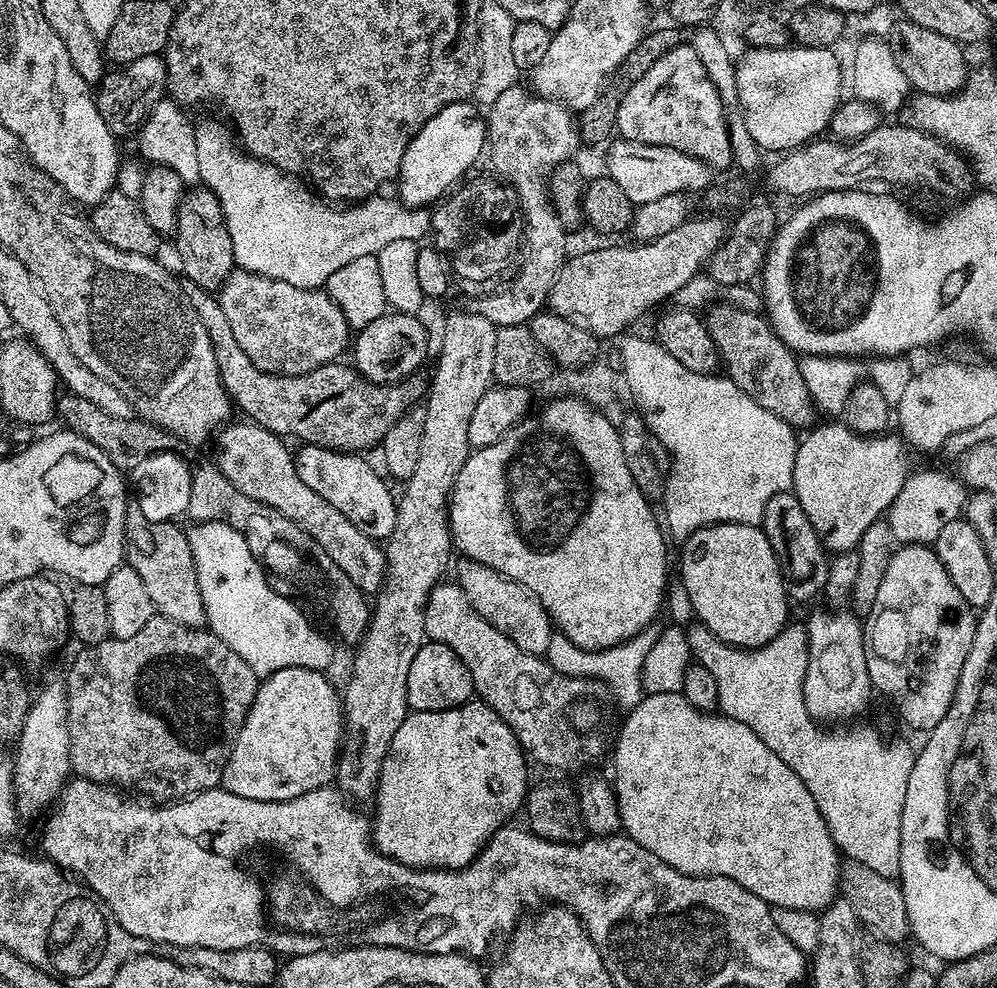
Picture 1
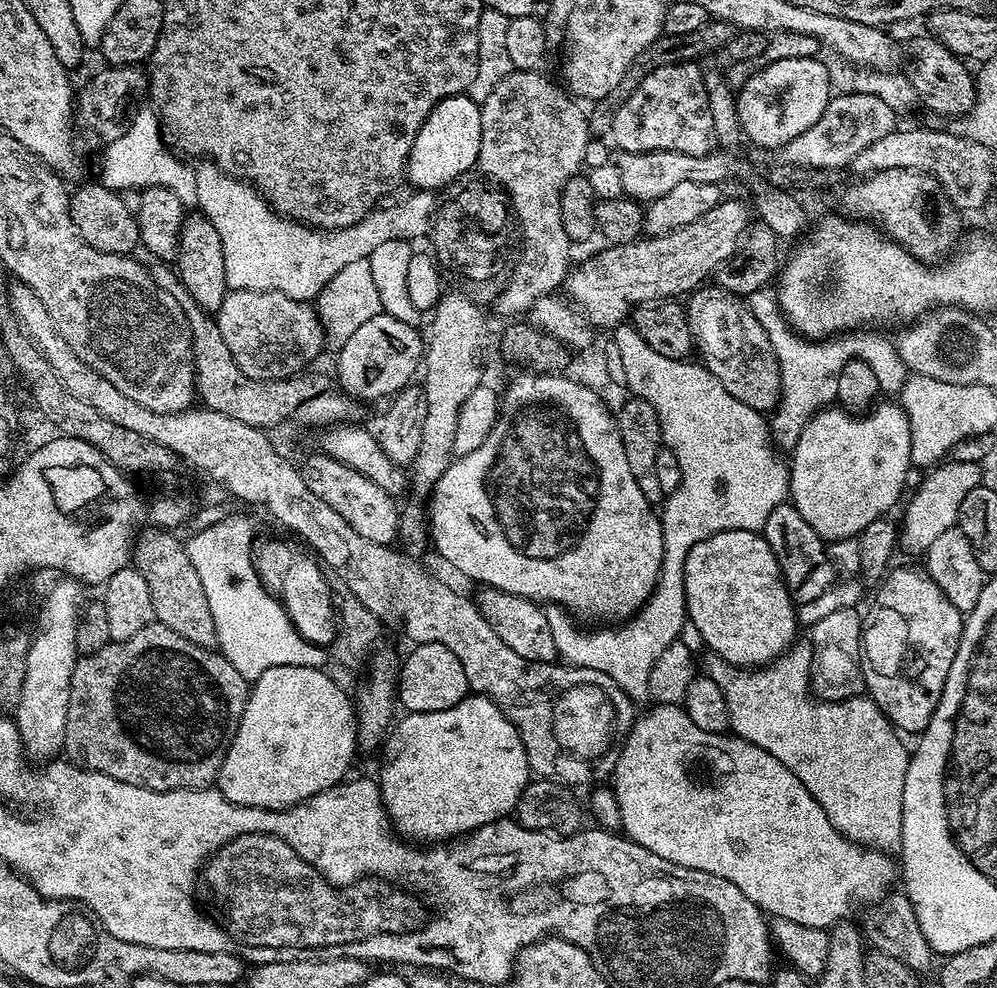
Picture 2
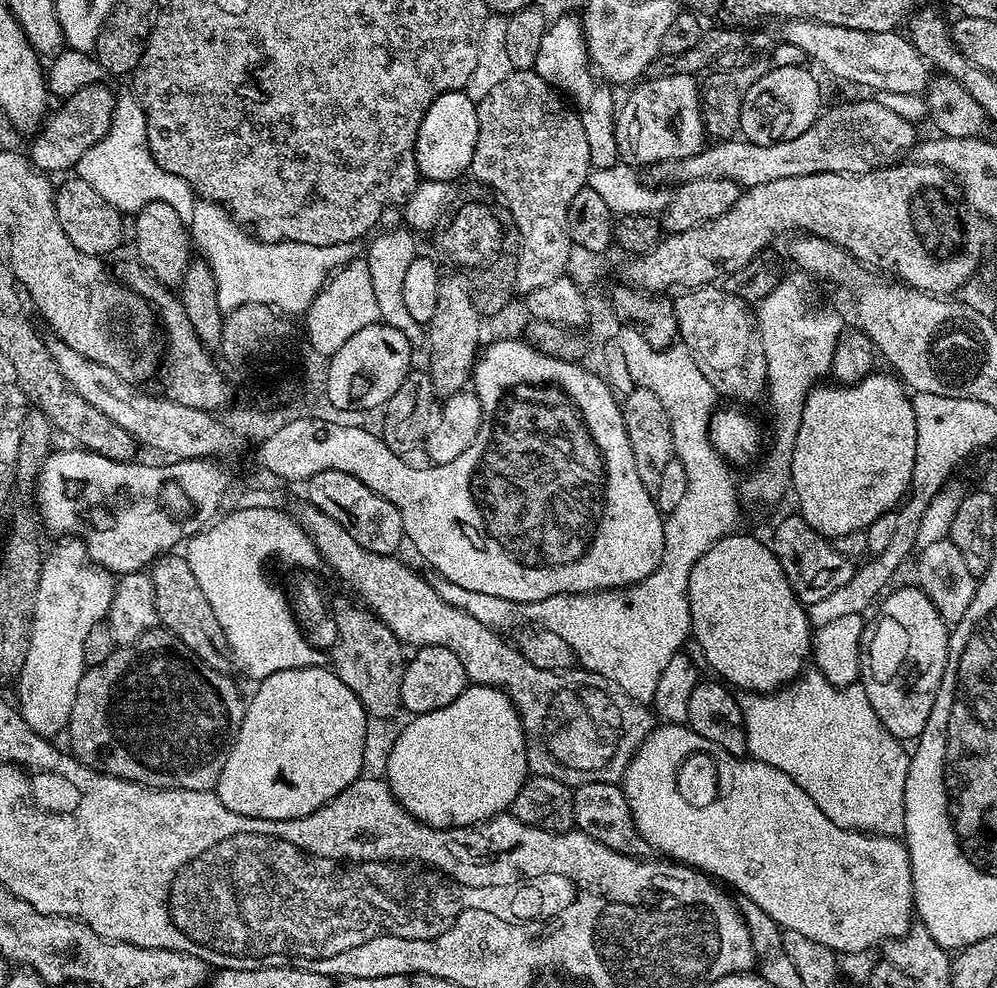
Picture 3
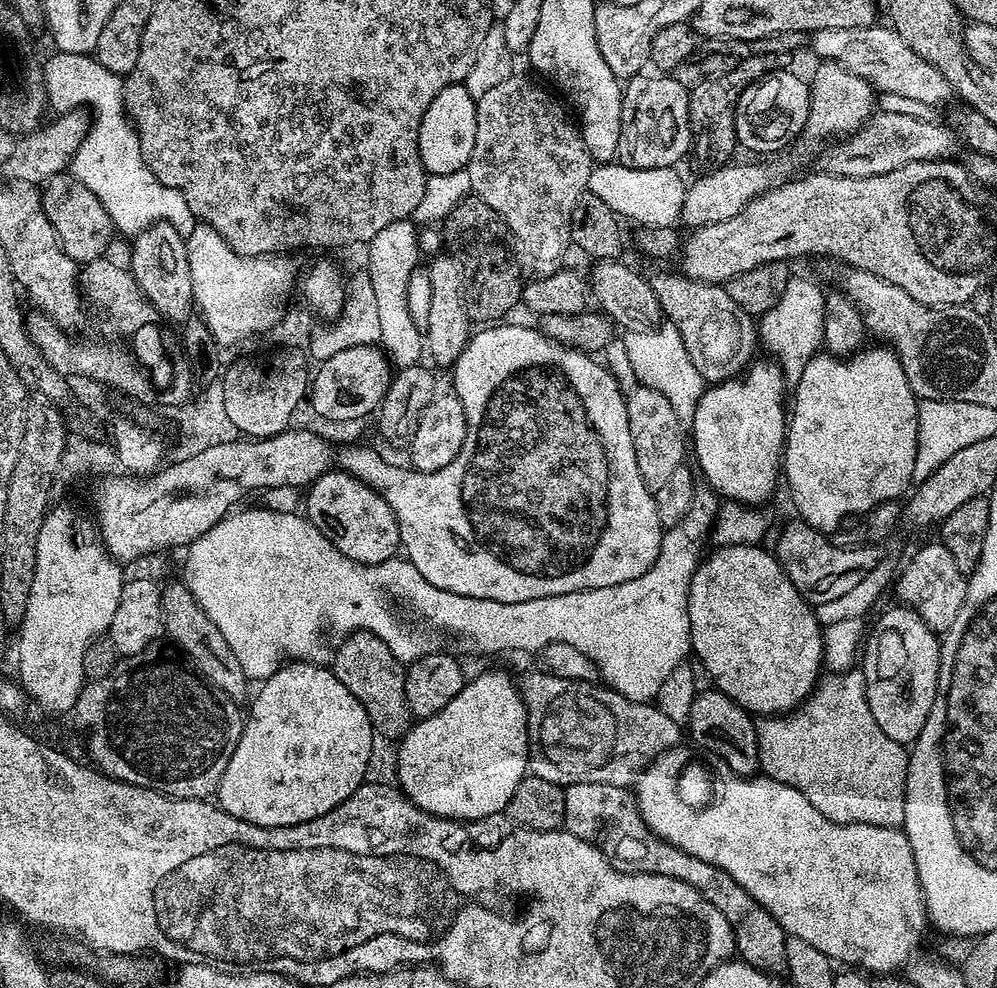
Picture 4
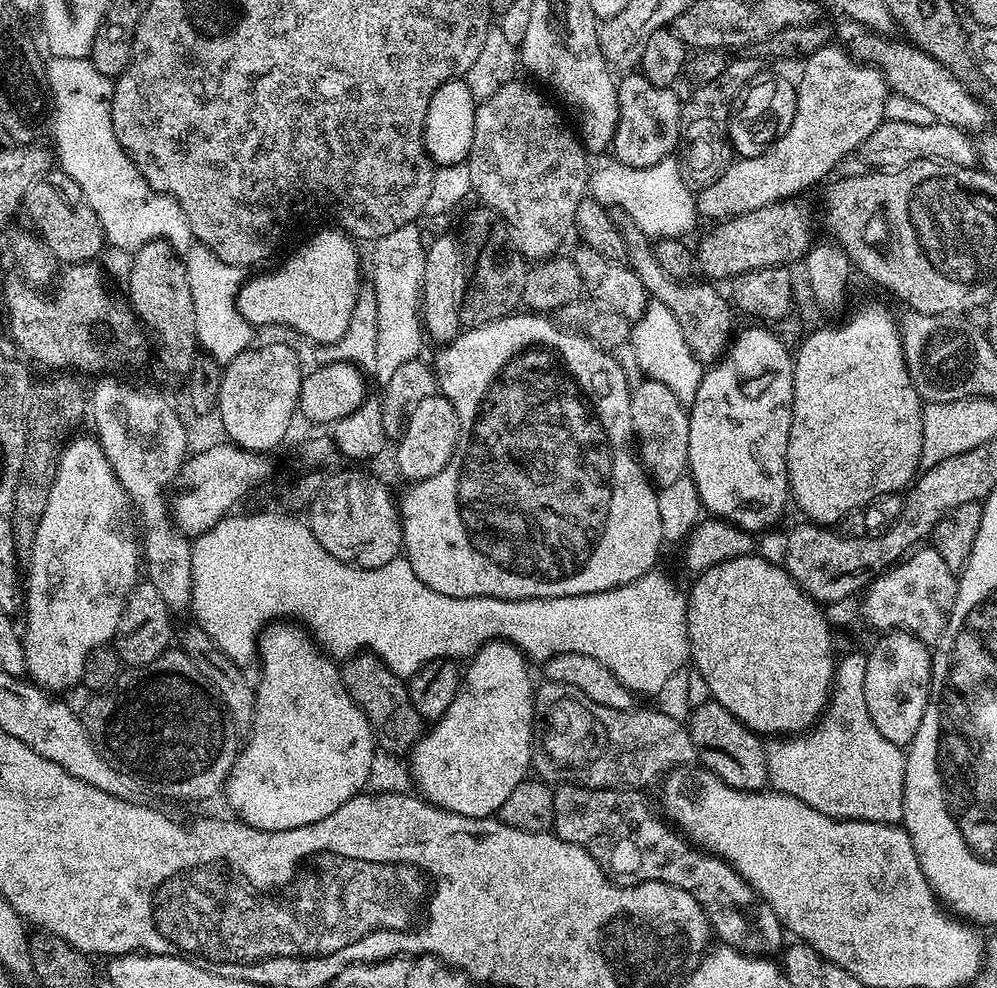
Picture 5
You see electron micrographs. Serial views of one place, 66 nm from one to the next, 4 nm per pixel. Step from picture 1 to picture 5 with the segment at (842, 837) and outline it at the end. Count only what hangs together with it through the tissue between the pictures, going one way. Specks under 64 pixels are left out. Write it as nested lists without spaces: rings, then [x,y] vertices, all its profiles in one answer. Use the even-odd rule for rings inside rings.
[[[862,651],[840,656],[832,682],[832,695],[823,716],[806,732],[789,734],[783,738],[772,738],[766,744],[766,766],[768,784],[782,794],[790,794],[806,806],[835,820],[865,820],[875,824],[899,825],[904,818],[904,775],[906,774],[906,752],[901,745],[886,742],[878,734],[878,726],[870,722],[866,710],[864,679],[866,678],[867,655]]]

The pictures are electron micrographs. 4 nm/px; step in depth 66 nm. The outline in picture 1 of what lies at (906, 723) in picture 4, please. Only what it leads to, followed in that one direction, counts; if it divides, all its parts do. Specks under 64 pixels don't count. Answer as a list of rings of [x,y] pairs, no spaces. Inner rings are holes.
[[[929,545],[897,547],[890,558],[890,566],[886,566],[886,578],[882,578],[878,598],[874,598],[874,606],[866,616],[863,629],[866,664],[873,689],[877,693],[880,691],[896,707],[897,714],[921,734],[938,726],[950,708],[962,674],[962,662],[966,662],[966,654],[970,654],[974,642],[977,619],[977,613],[964,601],[962,594],[958,594],[958,588],[950,582],[950,574],[946,574],[942,562]]]

